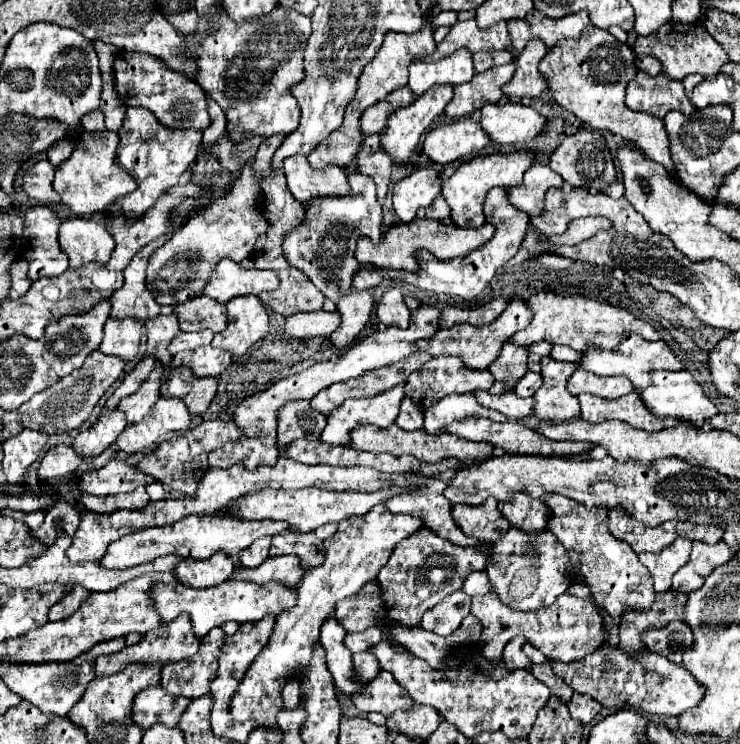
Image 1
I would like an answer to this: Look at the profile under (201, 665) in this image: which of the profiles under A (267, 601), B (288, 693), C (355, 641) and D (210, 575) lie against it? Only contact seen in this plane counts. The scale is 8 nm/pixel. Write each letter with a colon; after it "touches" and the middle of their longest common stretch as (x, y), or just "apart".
A: touches (210, 629)
B: apart
C: apart
D: apart

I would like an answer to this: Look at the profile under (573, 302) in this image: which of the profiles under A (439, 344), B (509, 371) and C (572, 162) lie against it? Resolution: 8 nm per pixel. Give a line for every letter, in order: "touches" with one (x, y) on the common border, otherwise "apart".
A: touches (529, 322)
B: touches (517, 344)
C: apart

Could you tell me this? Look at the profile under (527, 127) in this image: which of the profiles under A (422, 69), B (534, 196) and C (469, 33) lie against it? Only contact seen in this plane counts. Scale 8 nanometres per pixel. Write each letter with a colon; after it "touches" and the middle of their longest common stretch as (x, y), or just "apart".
A: apart
B: apart
C: apart

